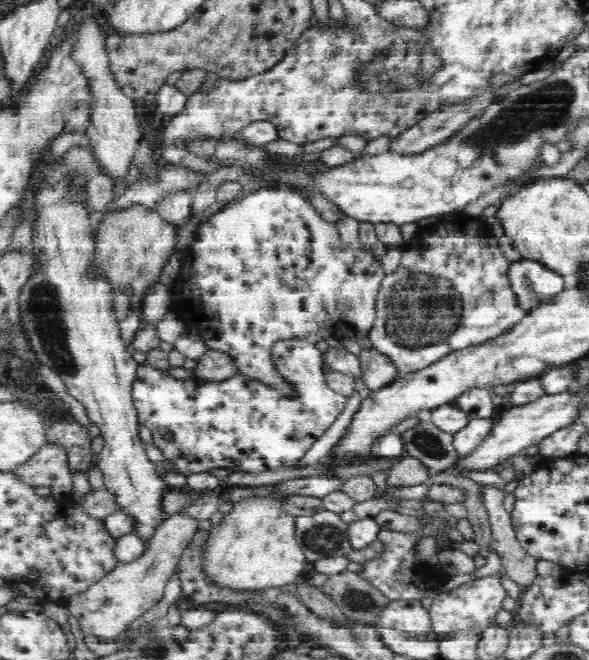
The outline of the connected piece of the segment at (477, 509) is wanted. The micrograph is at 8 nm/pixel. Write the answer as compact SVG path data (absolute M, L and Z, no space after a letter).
M432 470L431 476L426 480L429 487L448 486L462 492L466 518L470 521L475 532L475 542L479 546L479 554L488 555L488 542L490 542L491 530L488 522L488 510L484 506L484 485L470 478L447 477L444 472Z

